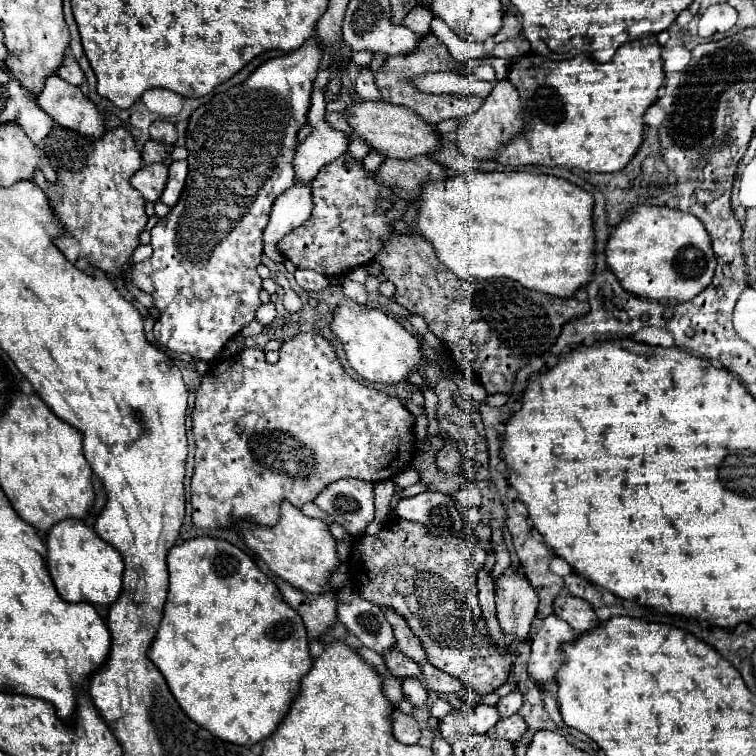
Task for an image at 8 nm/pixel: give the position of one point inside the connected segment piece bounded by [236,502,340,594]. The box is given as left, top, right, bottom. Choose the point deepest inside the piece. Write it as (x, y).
(301, 550)

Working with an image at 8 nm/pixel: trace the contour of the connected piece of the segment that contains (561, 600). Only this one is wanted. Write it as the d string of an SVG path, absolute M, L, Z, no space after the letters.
M558 596L554 602L554 614L566 620L578 634L584 634L600 624L592 606L576 596Z

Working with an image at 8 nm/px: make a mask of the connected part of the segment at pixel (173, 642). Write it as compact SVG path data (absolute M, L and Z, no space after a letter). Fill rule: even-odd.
M200 536L200 538L192 538L192 540L186 540L182 544L172 546L170 552L168 552L168 570L170 570L168 600L166 600L166 606L164 606L164 616L162 616L160 628L156 632L152 648L148 652L148 658L164 674L164 678L166 678L166 682L168 682L176 702L180 704L180 708L198 726L206 728L216 738L220 738L224 742L232 742L232 744L254 746L256 742L266 740L276 730L278 722L286 716L286 712L288 712L288 708L292 704L292 698L300 690L302 676L306 676L308 670L312 668L312 656L308 652L308 634L306 634L302 618L282 600L282 594L276 588L276 584L252 562L252 558L246 552L242 552L240 548L236 548L234 544L226 542L226 540L218 540L218 538L210 538L210 536Z

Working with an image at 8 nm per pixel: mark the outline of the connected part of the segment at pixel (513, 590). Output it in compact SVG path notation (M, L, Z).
M508 568L496 580L496 618L502 630L514 638L528 638L536 608L538 594L530 582L514 568Z

